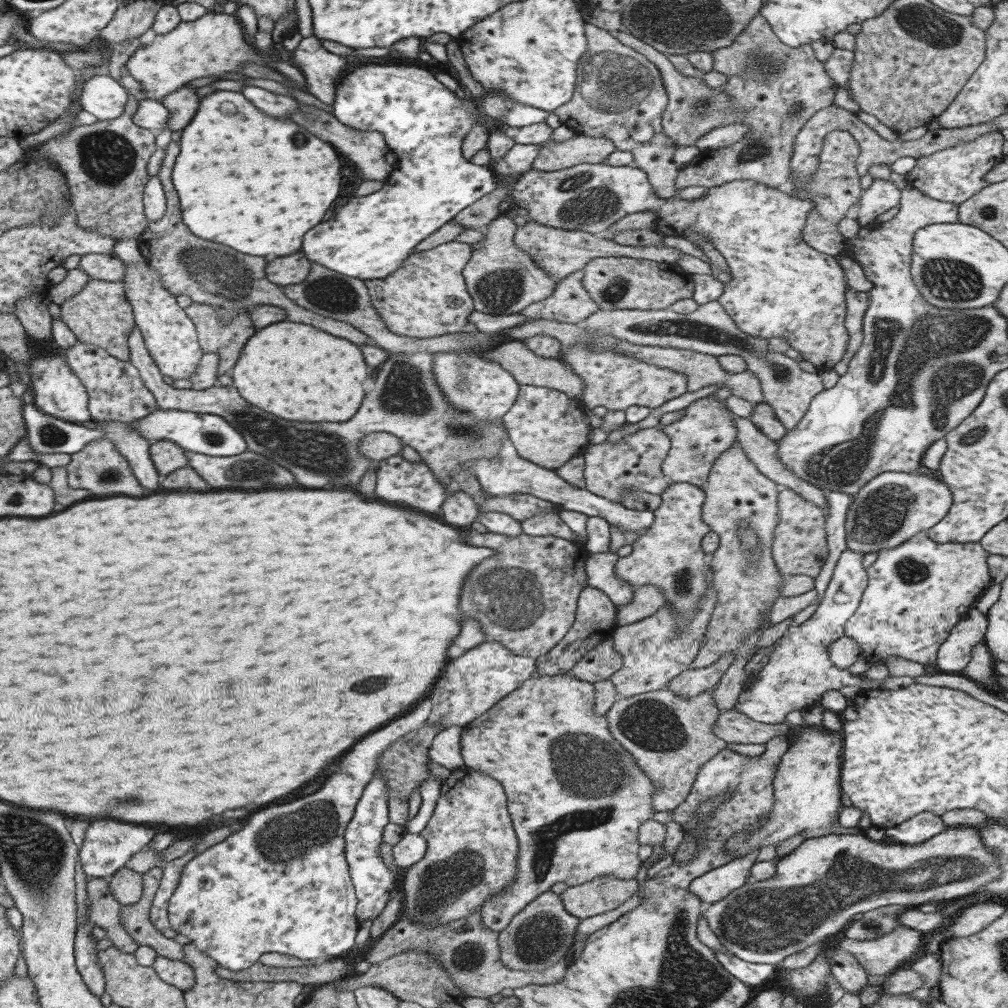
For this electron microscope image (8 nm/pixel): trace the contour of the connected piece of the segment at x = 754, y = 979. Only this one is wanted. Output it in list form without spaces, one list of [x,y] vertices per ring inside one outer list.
[[[714,951],[713,953],[721,968],[750,988],[763,984],[767,978],[773,976],[773,972],[779,972],[776,966],[745,962],[728,952]]]

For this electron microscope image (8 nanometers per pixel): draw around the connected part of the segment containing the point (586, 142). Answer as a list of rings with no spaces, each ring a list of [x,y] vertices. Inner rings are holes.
[[[580,133],[567,141],[553,143],[550,138],[542,143],[531,167],[545,172],[571,168],[576,164],[599,164],[615,150],[613,144],[602,137],[587,137]]]

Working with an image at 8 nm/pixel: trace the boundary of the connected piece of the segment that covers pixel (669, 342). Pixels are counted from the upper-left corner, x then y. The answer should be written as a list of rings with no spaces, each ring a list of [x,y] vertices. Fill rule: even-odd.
[[[715,300],[697,305],[689,314],[679,314],[667,309],[635,310],[635,309],[598,309],[589,314],[581,323],[589,329],[595,329],[601,334],[609,334],[629,344],[641,346],[661,346],[661,348],[681,348],[714,357],[721,355],[739,356],[747,364],[753,376],[757,376],[763,395],[763,402],[767,403],[784,426],[793,430],[793,426],[805,414],[811,399],[823,390],[819,372],[808,373],[797,366],[798,361],[783,353],[769,351],[764,347],[761,337],[751,336],[741,332],[735,323],[725,313],[723,307]]]

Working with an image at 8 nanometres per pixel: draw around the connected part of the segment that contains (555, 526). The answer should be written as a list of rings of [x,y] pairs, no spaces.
[[[557,513],[531,516],[520,522],[520,528],[523,534],[529,536],[554,536],[568,540],[573,544],[582,544],[582,547],[585,545],[585,542],[579,540],[569,530],[569,527],[559,519]]]

